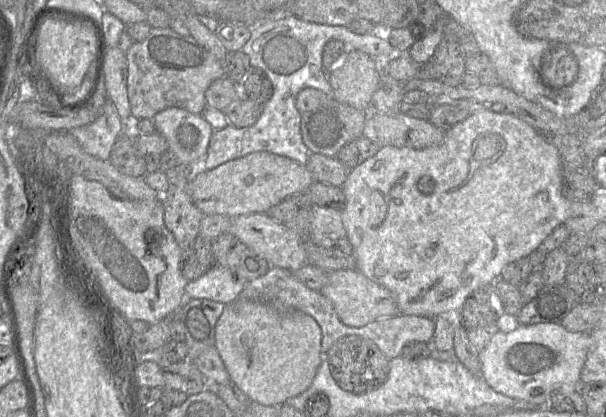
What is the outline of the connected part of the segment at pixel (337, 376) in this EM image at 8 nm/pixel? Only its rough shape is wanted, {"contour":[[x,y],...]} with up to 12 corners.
{"contour":[[347,335],[327,352],[339,387],[354,394],[386,382],[391,359]]}

